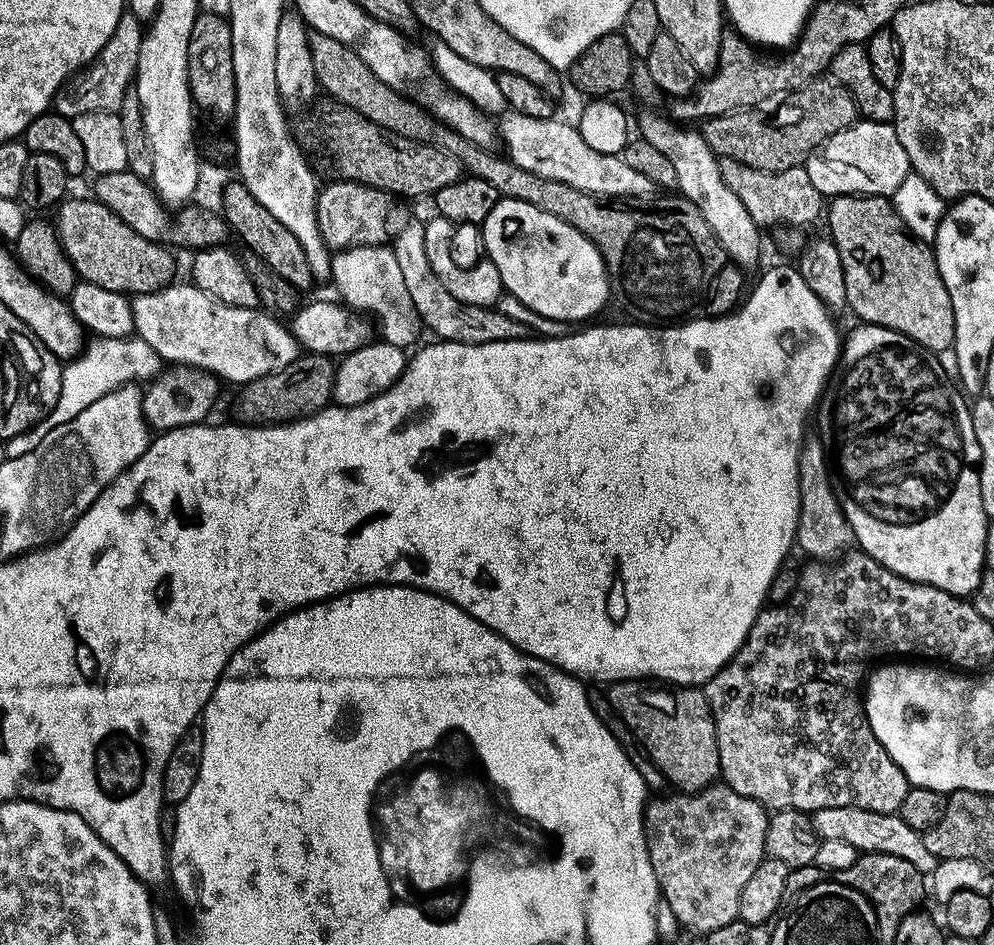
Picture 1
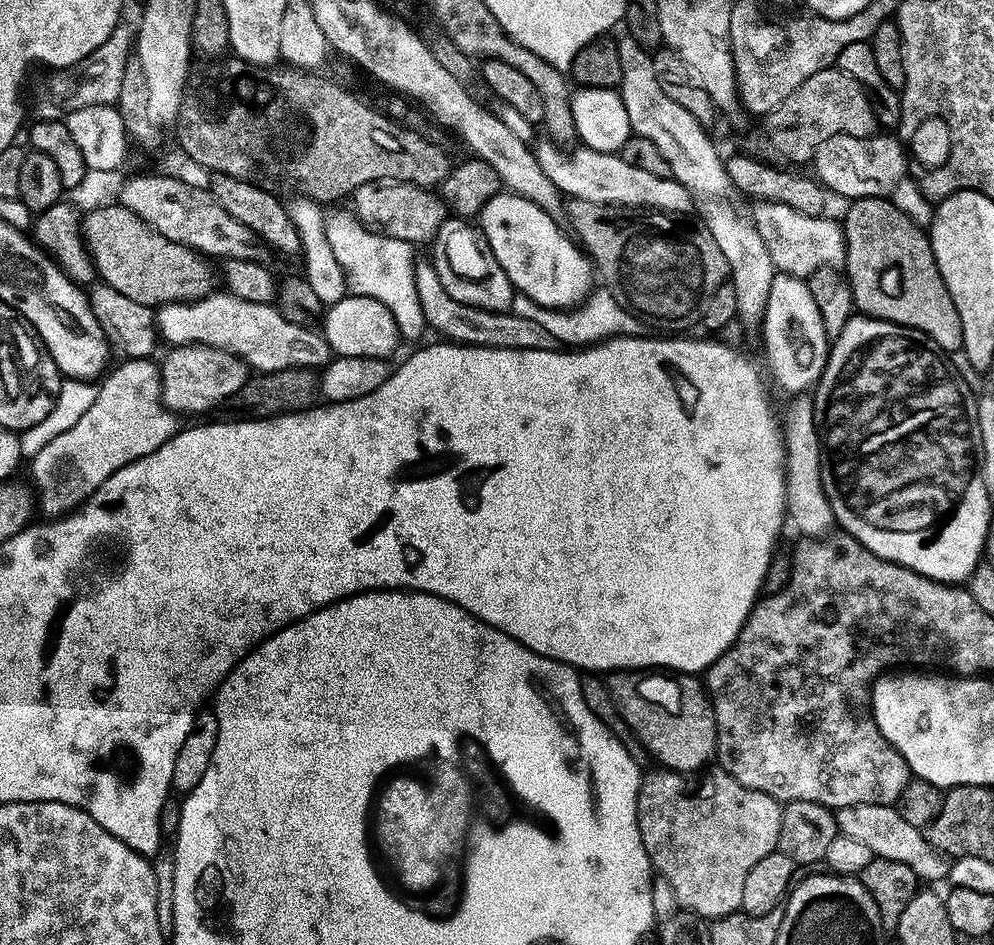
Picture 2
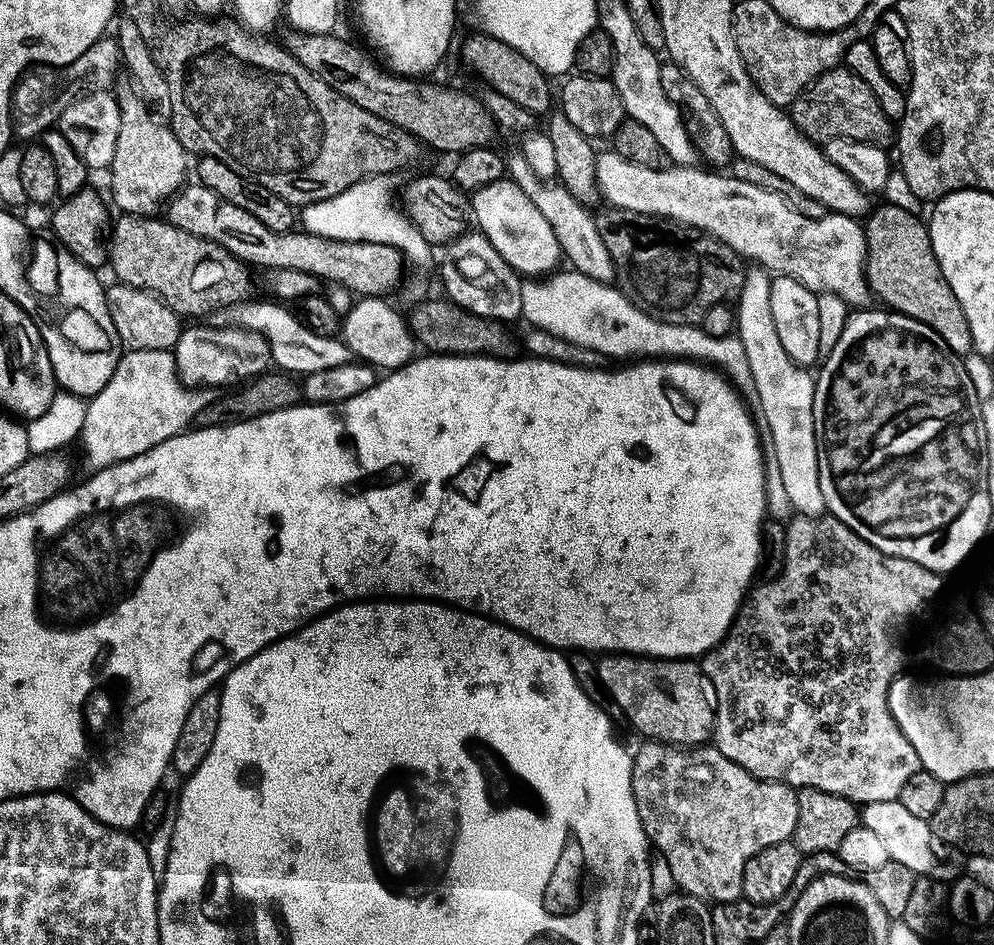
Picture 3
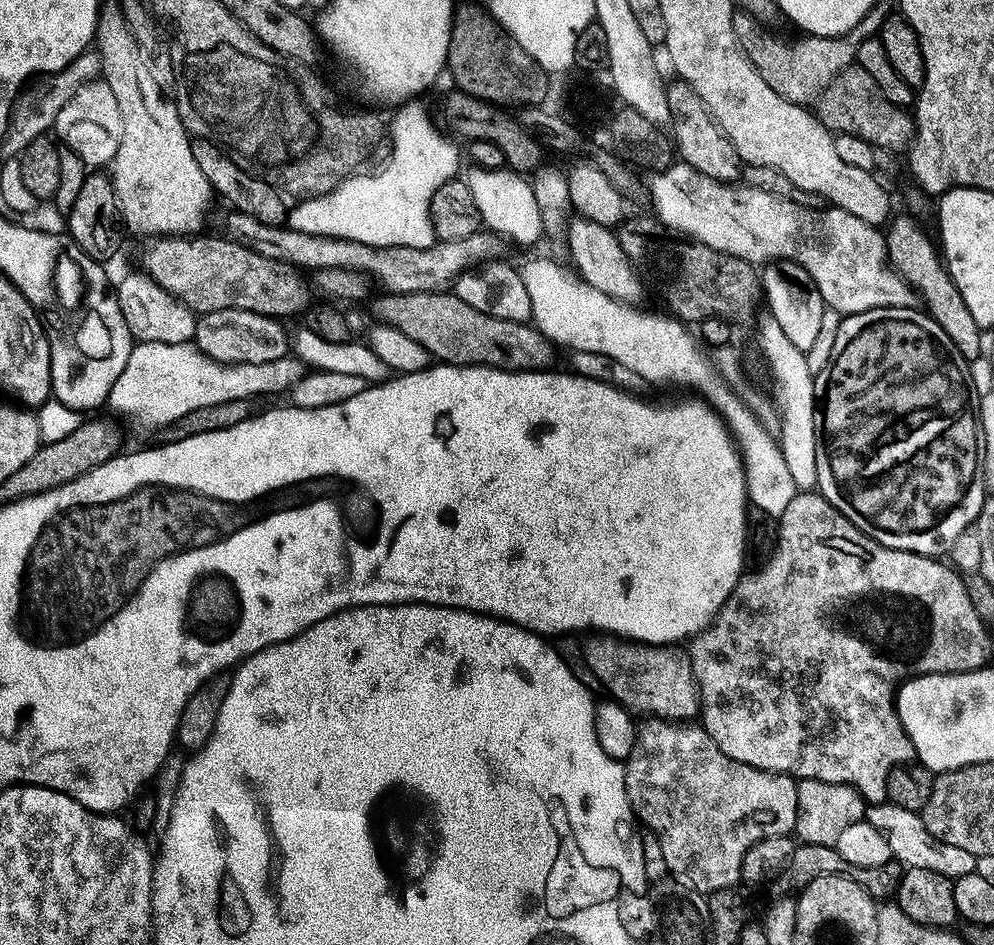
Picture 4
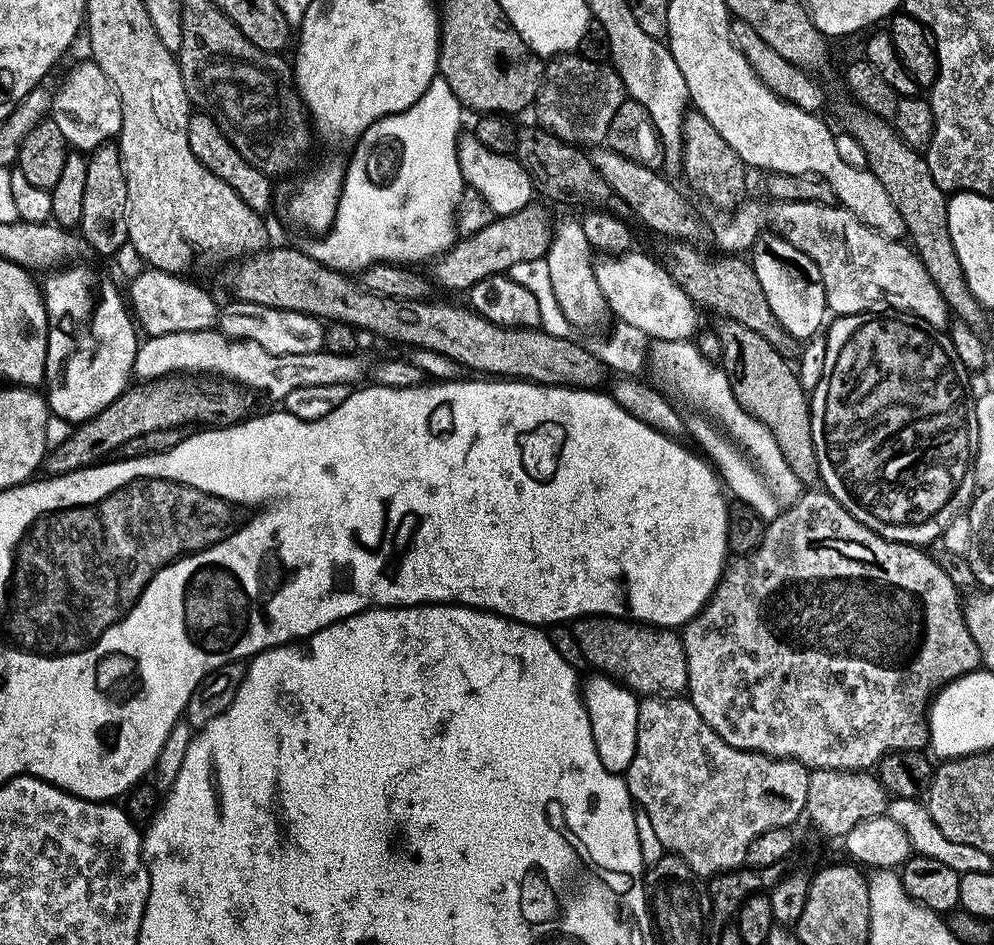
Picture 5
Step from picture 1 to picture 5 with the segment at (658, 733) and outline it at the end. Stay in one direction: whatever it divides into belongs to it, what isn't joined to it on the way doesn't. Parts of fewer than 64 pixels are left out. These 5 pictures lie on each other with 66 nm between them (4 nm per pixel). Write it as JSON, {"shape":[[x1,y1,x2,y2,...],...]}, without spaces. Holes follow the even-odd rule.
{"shape":[[582,616,571,625,570,631,572,637,578,642,583,663,588,663,599,675,608,676,611,680,623,684,625,688,636,693,637,697,675,696,687,689,686,650,684,637,679,631,671,628,657,628,650,624,614,616]]}

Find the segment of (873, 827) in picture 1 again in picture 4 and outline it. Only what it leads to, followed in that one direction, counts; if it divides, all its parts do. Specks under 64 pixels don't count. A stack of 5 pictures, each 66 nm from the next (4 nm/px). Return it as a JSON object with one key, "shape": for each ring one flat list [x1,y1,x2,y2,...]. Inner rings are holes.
{"shape":[[885,802,871,805,867,809,866,819,886,837,893,857,897,861,900,859,901,865,935,870,938,874,946,874,952,881,962,878,962,874,976,871,977,856,969,854,967,850,962,850,958,846,950,846,946,842,935,840,926,830,919,811,912,812,909,809,903,809,900,805]]}

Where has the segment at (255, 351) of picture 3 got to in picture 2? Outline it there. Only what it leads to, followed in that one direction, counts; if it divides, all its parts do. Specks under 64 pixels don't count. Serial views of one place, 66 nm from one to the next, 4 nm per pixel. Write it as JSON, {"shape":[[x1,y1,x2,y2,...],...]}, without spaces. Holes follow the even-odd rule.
{"shape":[[181,344,171,347,168,352,159,367,161,403,177,414,206,412,222,400,235,397,236,392,250,379,249,369,244,362,237,357,222,355,219,348,202,344]]}

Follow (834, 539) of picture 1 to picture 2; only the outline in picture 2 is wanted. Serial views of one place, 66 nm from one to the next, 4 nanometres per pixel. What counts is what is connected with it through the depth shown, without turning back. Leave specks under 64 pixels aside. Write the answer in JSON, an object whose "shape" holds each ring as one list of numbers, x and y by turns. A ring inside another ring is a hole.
{"shape":[[796,394,791,397,792,400,788,404,788,409,785,410,784,416,782,412,782,435,784,437,784,503,786,505,786,516,801,533,799,534,804,538,820,538,829,531,828,527,833,527,834,517,832,514,832,507,830,502,826,498,826,490,822,486,822,470,820,469,820,439,818,438,818,430,816,429,816,423,814,422,814,410,812,409,812,396,808,394]]}

